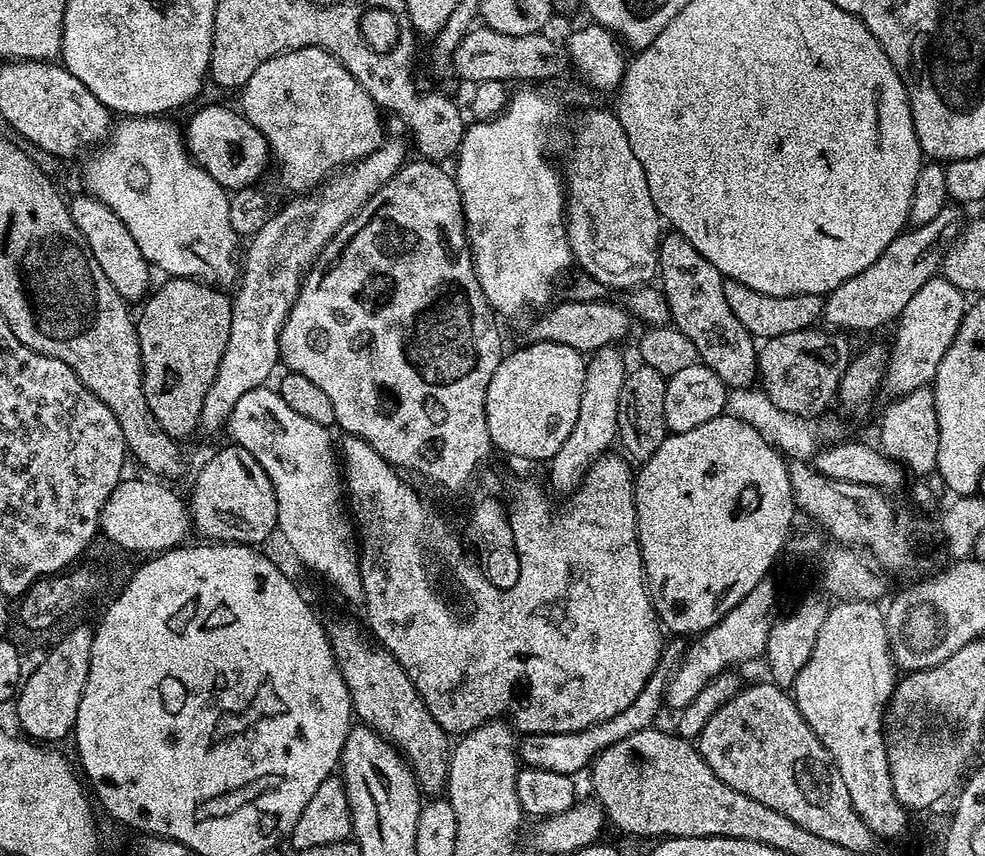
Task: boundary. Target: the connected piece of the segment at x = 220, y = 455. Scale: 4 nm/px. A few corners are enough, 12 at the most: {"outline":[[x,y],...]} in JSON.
{"outline":[[234,442],[200,468],[192,528],[260,546],[278,528],[274,486]]}

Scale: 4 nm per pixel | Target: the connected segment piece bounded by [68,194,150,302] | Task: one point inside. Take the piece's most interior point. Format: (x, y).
(109, 239)

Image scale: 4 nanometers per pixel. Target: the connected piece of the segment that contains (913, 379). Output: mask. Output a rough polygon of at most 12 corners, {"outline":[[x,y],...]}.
{"outline":[[939,274],[894,324],[882,383],[931,385],[962,326],[965,293]]}

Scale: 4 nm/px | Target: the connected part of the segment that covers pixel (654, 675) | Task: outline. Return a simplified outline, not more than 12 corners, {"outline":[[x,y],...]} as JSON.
{"outline":[[662,663],[622,714],[577,732],[534,732],[518,744],[527,767],[575,777],[596,755],[657,723],[670,670]]}

